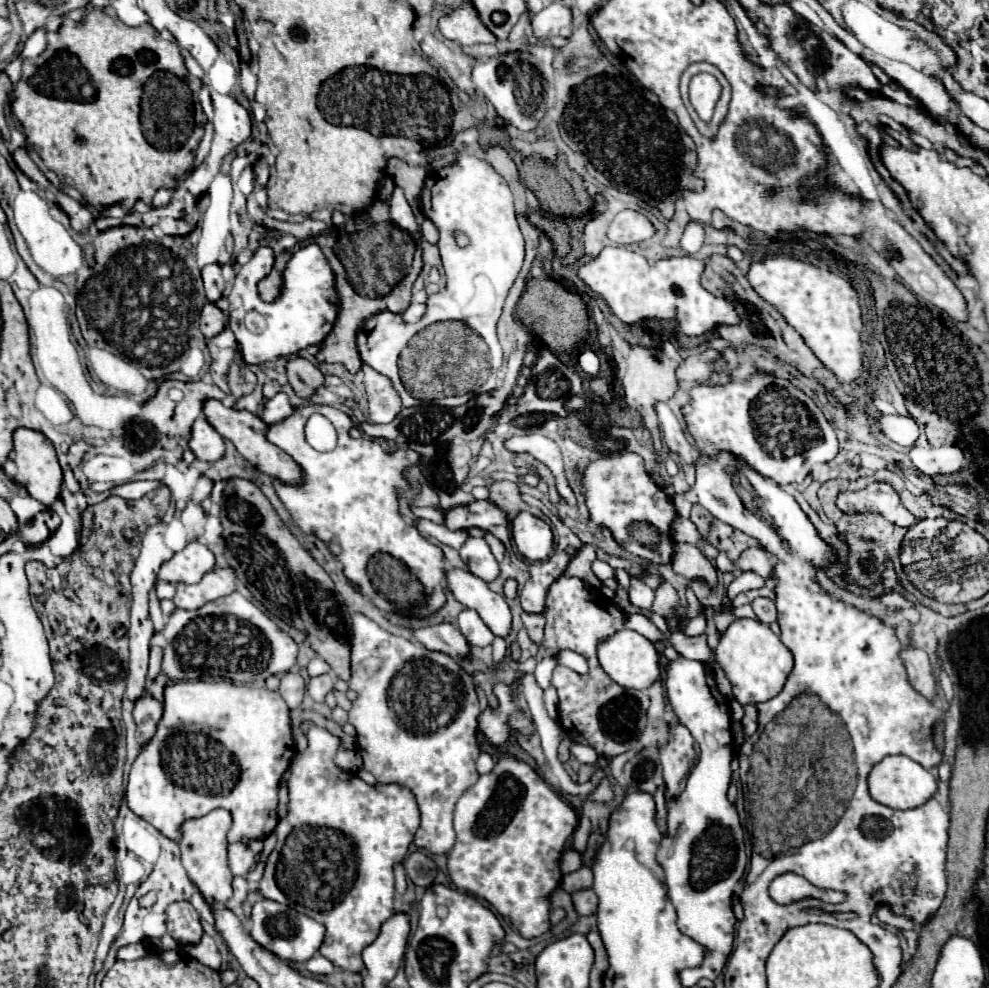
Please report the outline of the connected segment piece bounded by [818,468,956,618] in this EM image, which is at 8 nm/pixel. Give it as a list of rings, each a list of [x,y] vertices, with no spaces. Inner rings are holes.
[[[886,468],[874,472],[872,476],[858,478],[858,480],[842,480],[842,478],[828,480],[828,482],[824,482],[822,488],[818,490],[818,498],[820,498],[820,504],[822,504],[822,510],[824,510],[826,518],[836,526],[836,532],[838,532],[840,540],[844,540],[844,542],[848,544],[848,562],[850,562],[850,558],[854,558],[856,550],[860,550],[860,548],[864,550],[864,554],[868,554],[868,552],[876,552],[880,558],[888,558],[888,560],[894,564],[894,570],[896,570],[896,576],[898,576],[902,588],[904,588],[906,592],[912,592],[912,594],[918,598],[918,602],[920,602],[922,606],[928,606],[928,608],[940,612],[942,616],[946,616],[946,618],[956,616],[956,606],[946,606],[946,604],[940,604],[940,602],[936,602],[936,600],[930,600],[930,598],[922,596],[922,594],[908,582],[906,574],[902,572],[902,566],[900,566],[900,558],[898,558],[898,556],[900,556],[900,542],[902,542],[902,538],[904,538],[904,534],[906,534],[906,528],[900,528],[900,526],[888,522],[884,516],[874,514],[874,512],[846,514],[846,512],[842,512],[842,510],[836,506],[836,496],[838,496],[840,492],[844,492],[844,490],[862,490],[862,488],[866,488],[870,482],[890,482],[890,484],[896,488],[896,492],[900,494],[900,500],[904,500],[904,504],[906,504],[906,508],[908,508],[910,512],[914,510],[914,500],[916,500],[916,502],[922,502],[922,510],[920,510],[920,516],[922,516],[922,518],[930,516],[930,512],[934,512],[934,514],[932,514],[934,518],[936,518],[936,516],[946,516],[946,510],[940,508],[940,506],[936,506],[936,504],[932,504],[930,496],[926,496],[926,494],[922,494],[922,496],[914,496],[914,494],[910,494],[910,492],[906,490],[906,486],[904,486],[902,476],[896,474],[896,472],[892,472],[892,470],[886,470]],[[928,500],[930,500],[930,502],[928,502]],[[926,508],[930,508],[930,510],[926,510]]]

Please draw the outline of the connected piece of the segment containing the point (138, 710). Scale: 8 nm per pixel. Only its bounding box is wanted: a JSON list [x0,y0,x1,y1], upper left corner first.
[134,692,162,746]

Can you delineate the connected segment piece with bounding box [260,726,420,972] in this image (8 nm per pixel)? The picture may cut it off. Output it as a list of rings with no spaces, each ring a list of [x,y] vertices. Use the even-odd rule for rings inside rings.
[[[312,726],[308,730],[308,748],[304,752],[300,752],[298,758],[290,764],[290,778],[288,778],[290,804],[288,804],[288,814],[276,826],[274,834],[276,834],[278,842],[276,842],[274,850],[270,852],[268,860],[266,860],[264,876],[260,880],[260,894],[264,898],[268,898],[268,900],[286,904],[286,906],[290,906],[290,908],[294,908],[294,910],[314,918],[316,922],[322,922],[326,926],[326,936],[324,936],[324,944],[320,946],[320,954],[326,956],[334,966],[338,966],[342,970],[360,972],[360,970],[364,970],[364,964],[360,962],[362,950],[376,940],[376,936],[380,932],[380,926],[394,914],[394,908],[392,908],[392,900],[394,900],[394,874],[392,874],[392,866],[398,860],[404,860],[404,856],[408,854],[408,846],[410,846],[410,842],[414,838],[414,832],[418,830],[418,824],[420,824],[420,812],[416,810],[416,800],[412,798],[410,790],[404,790],[402,786],[396,786],[396,784],[370,786],[364,780],[360,780],[356,774],[350,774],[350,772],[344,772],[342,768],[338,768],[334,764],[334,754],[336,754],[338,748],[340,748],[340,740],[336,736],[332,736],[328,730],[318,728],[318,726]]]

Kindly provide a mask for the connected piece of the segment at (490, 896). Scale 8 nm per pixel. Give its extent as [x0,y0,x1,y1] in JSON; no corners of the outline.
[448,754,578,938]

